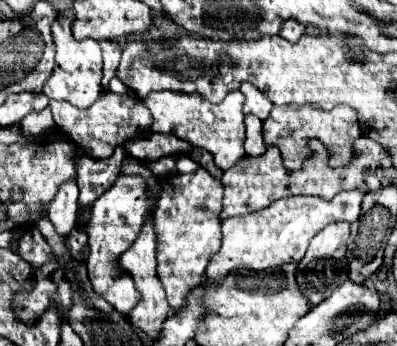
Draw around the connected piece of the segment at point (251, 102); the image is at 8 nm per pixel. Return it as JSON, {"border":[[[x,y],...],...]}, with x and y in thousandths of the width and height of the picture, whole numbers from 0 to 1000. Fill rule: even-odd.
{"border":[[[607,240],[602,263],[617,275],[617,332],[642,332],[652,344],[678,338],[688,298],[657,263],[647,263],[647,251],[637,251],[632,240]]]}

